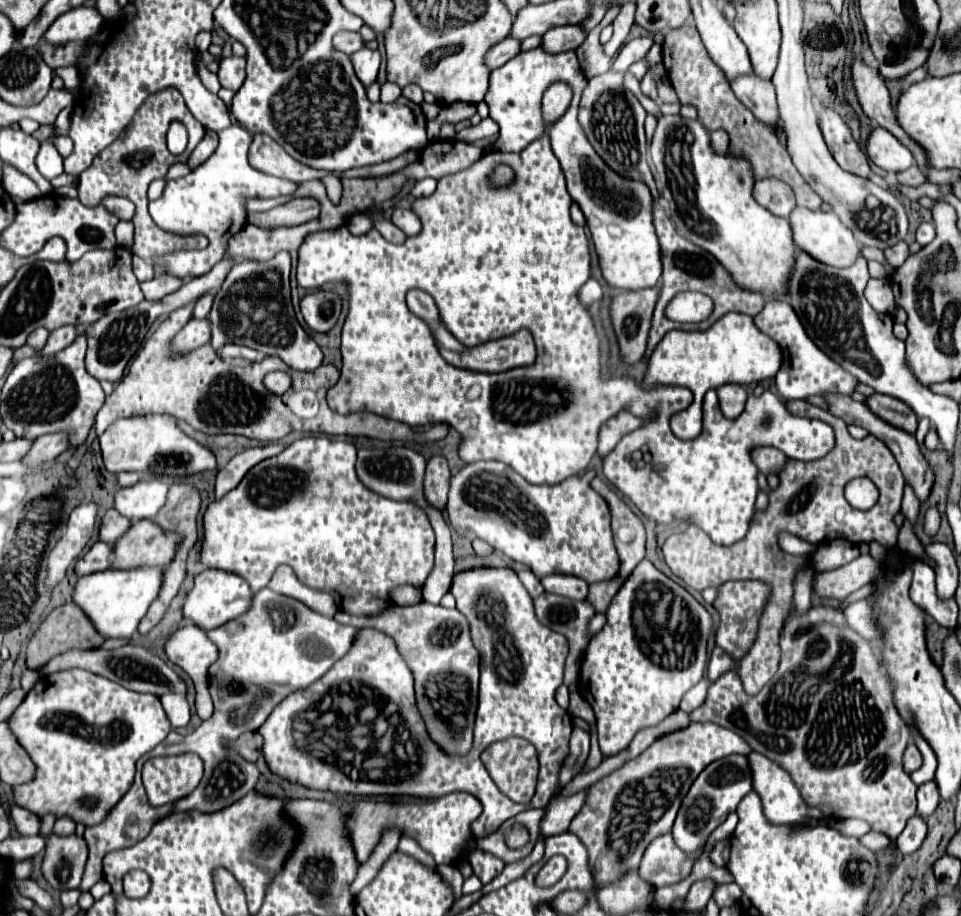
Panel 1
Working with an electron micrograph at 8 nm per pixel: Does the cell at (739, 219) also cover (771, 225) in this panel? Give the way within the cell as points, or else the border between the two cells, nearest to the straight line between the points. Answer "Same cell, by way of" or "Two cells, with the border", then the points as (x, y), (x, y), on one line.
Same cell, by way of (755, 220)

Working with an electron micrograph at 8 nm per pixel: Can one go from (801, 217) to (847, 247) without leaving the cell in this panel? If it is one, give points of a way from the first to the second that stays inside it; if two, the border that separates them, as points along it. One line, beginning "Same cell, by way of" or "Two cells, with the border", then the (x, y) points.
Same cell, by way of (846, 247)

